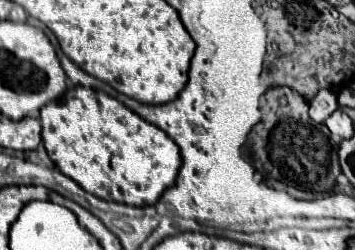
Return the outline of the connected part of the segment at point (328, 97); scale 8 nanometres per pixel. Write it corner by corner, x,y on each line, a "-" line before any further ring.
322,89
316,93
314,99
308,101
310,103
310,117
316,121
316,123
324,123
326,117
338,107
338,99
336,95
330,91
330,89

